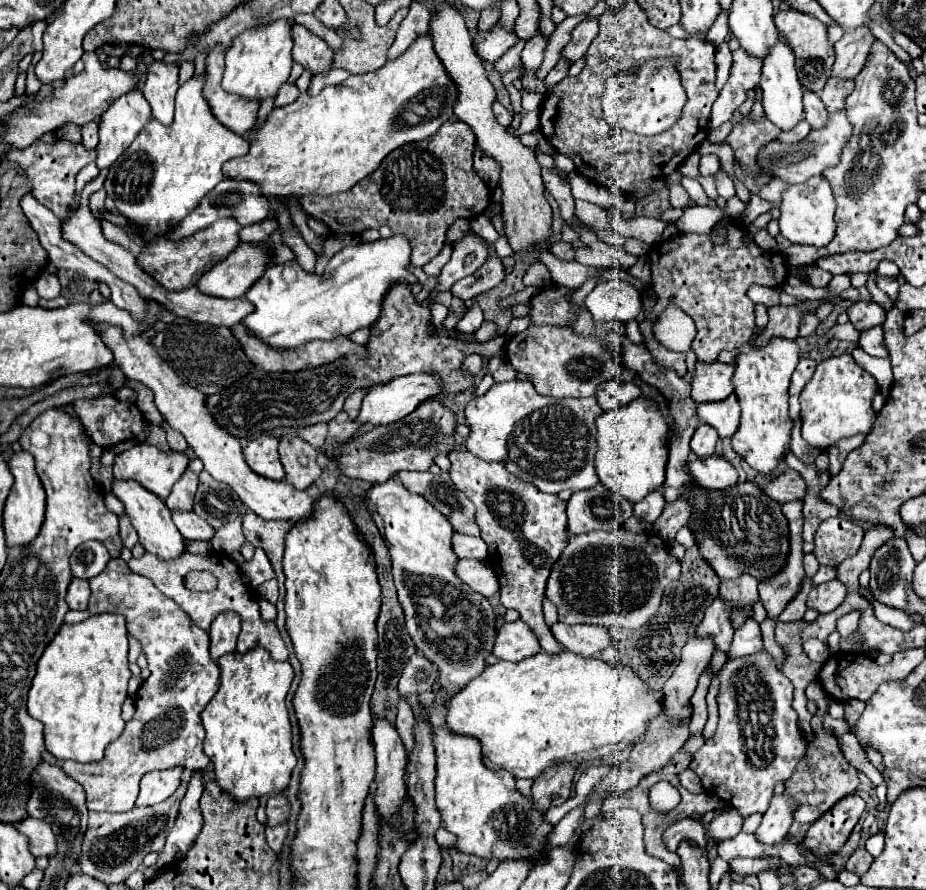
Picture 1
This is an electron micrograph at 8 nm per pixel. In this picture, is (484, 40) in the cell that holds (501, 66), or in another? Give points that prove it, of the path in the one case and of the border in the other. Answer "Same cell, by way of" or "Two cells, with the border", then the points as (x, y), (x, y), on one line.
Two cells, with the border (493, 63), (495, 61), (498, 61), (507, 51), (509, 51), (509, 49), (511, 49), (511, 47), (513, 47), (513, 45), (516, 45), (520, 39)

